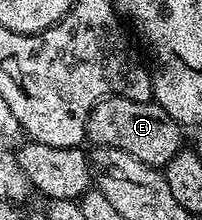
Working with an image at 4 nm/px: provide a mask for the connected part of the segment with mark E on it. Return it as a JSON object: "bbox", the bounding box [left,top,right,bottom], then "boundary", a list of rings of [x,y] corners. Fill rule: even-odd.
{"bbox":[87,96,184,168],"boundary":[[[122,96],[103,98],[95,105],[87,121],[88,143],[102,148],[121,148],[121,152],[129,152],[129,156],[137,156],[141,164],[149,164],[156,168],[166,167],[177,152],[184,149],[184,127],[180,126],[165,108],[161,108],[153,100],[150,102],[134,102]]]}

